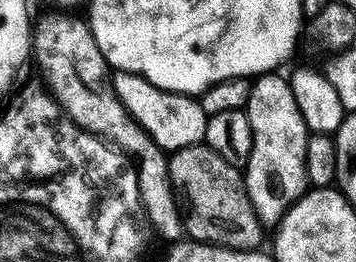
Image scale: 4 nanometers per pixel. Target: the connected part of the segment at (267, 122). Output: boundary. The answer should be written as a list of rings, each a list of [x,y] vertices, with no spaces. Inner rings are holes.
[[[269,72],[259,75],[252,82],[252,91],[248,97],[246,113],[252,129],[252,151],[247,166],[243,167],[244,183],[250,196],[250,204],[254,204],[254,212],[265,227],[275,227],[284,214],[309,189],[306,176],[306,144],[309,128],[302,120],[302,112],[298,112],[298,100],[294,100],[291,81],[280,72]]]

